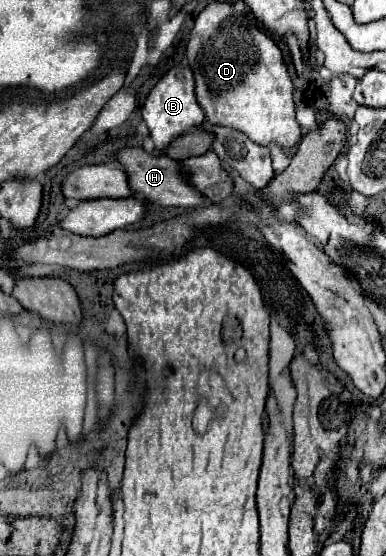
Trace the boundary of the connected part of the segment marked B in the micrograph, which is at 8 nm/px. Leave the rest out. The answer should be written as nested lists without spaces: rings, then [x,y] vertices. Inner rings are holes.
[[[180,63],[164,73],[164,77],[148,93],[144,107],[142,107],[142,117],[152,133],[158,153],[160,153],[160,149],[164,149],[164,145],[168,145],[168,141],[172,141],[172,137],[178,137],[180,133],[184,133],[192,127],[198,127],[204,121],[204,111],[200,109],[200,105],[196,101],[194,77],[192,77],[192,69],[188,65]]]

